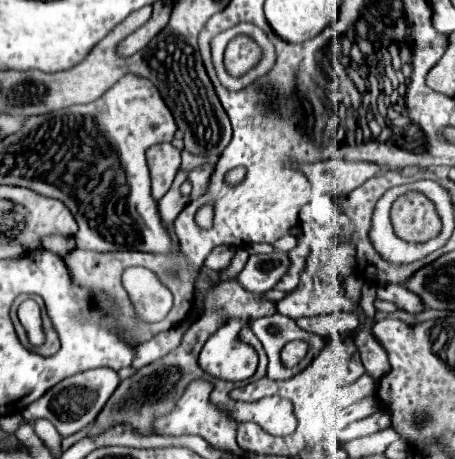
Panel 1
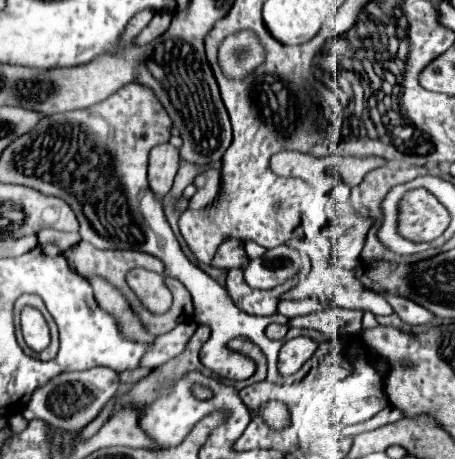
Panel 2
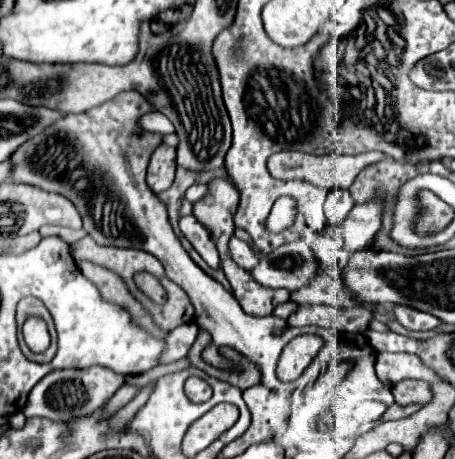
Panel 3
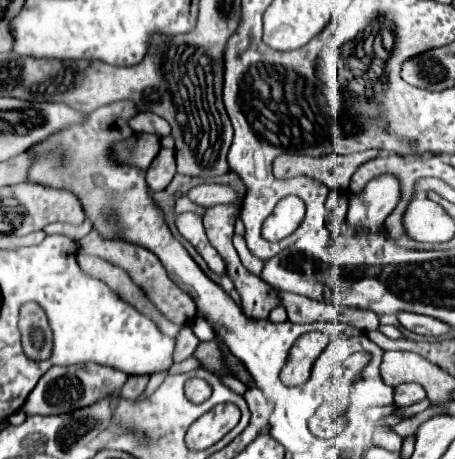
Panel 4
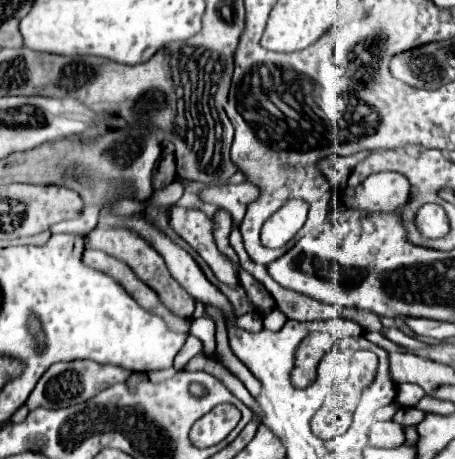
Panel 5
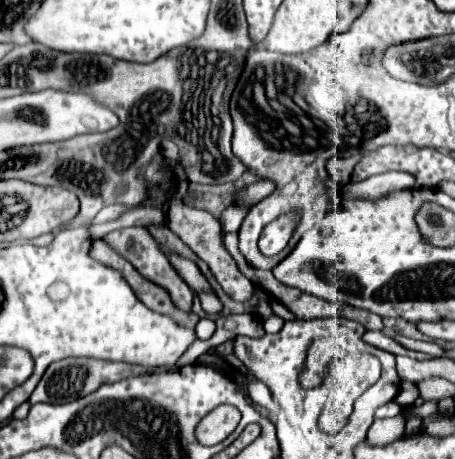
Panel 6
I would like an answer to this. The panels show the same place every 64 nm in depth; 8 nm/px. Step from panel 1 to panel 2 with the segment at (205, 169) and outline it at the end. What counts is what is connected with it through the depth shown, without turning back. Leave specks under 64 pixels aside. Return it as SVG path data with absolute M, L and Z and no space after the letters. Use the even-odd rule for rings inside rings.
M208 168L204 174L200 174L196 180L194 180L198 192L194 194L194 198L190 200L188 208L190 210L202 210L202 208L208 208L212 206L218 196L222 194L222 176L220 176L220 170L216 168Z

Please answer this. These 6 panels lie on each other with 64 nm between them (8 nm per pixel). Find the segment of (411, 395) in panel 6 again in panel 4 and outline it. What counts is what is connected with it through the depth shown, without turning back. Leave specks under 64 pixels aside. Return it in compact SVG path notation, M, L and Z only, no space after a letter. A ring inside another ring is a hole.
M402 384L394 390L394 404L396 406L412 406L414 402L420 402L426 398L426 392L420 384Z

